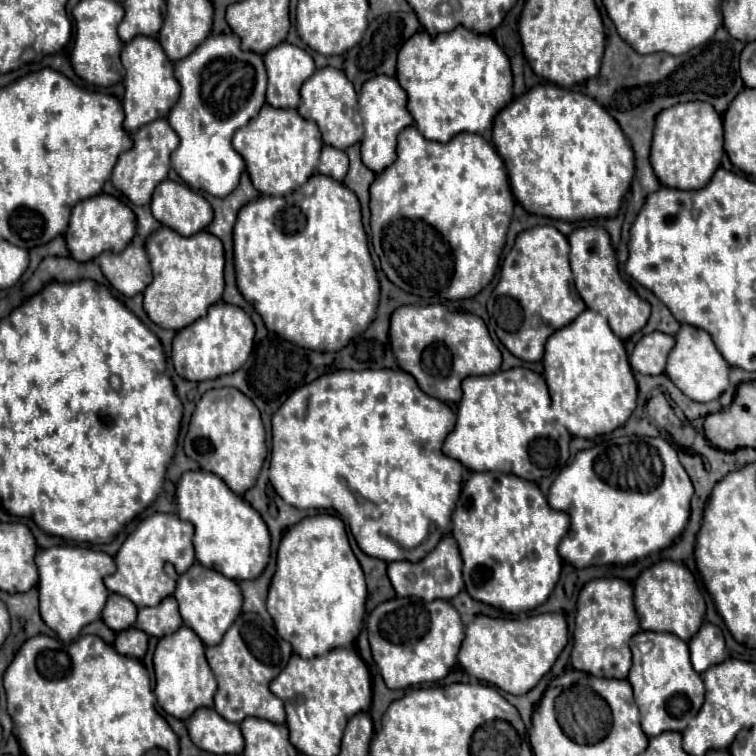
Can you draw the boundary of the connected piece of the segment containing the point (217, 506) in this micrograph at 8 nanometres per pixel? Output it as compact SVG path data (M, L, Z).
M195 470L185 472L177 484L177 514L195 526L193 546L197 562L219 570L231 580L257 578L269 562L271 536L259 512L235 494L217 474Z

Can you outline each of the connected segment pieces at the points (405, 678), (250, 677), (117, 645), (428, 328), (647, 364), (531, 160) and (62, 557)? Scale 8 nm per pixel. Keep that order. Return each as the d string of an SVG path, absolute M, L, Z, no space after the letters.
M393 598L379 604L367 620L369 644L373 660L389 688L407 688L421 682L435 682L449 674L455 666L463 634L459 612L447 600L419 600L419 598Z
M243 612L229 626L223 640L217 646L207 648L207 662L217 678L215 710L235 724L243 722L247 716L257 716L275 724L283 724L283 702L269 690L269 684L283 670L283 666L287 666L291 654L291 644L279 638L271 622L265 622L259 614Z
M131 626L117 634L113 648L119 650L119 654L131 656L131 658L143 658L147 652L147 640L149 640L149 636L143 634L143 630Z
M405 304L405 306L399 306L391 314L389 340L391 340L391 348L393 348L393 354L397 358L399 368L409 372L417 380L417 384L423 392L427 392L443 402L459 402L461 380L467 374L493 374L501 367L501 352L493 344L485 322L479 316L473 316L473 314L461 312L461 310L449 310L441 304L425 304L425 306Z
M665 332L645 334L635 344L635 350L629 358L629 364L635 372L641 372L641 374L649 374L649 376L663 374L667 354L671 352L673 346L675 346L675 338L671 334L665 334Z
M537 84L505 106L493 122L493 144L507 166L513 194L521 206L531 214L567 222L615 216L635 172L633 150L615 118L591 96L557 84Z
M53 546L39 550L35 556L39 568L39 606L45 624L57 632L63 642L73 642L81 628L101 616L109 590L103 584L107 574L115 572L113 556L81 548L81 546Z

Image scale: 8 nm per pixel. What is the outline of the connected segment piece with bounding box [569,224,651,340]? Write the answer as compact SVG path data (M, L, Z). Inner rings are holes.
M589 224L579 226L569 234L569 246L571 246L569 258L571 258L575 288L581 294L581 298L585 300L587 308L603 312L609 320L611 330L621 340L627 340L629 336L639 332L651 314L651 306L647 300L641 300L635 294L635 290L619 276L617 258L615 258L615 250L613 250L609 232L603 226L589 226Z

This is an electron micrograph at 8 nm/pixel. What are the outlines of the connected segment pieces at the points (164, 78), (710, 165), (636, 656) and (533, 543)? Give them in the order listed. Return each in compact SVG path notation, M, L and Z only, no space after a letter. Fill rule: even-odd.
M135 36L131 42L123 46L121 62L125 66L125 96L123 96L125 122L123 122L123 128L127 132L133 132L143 124L153 122L155 118L165 118L171 106L179 98L179 82L173 76L173 62L167 58L157 38Z
M701 100L675 104L665 108L655 118L655 132L651 144L651 166L665 186L679 190L697 190L705 186L717 170L723 156L723 120L721 114Z
M641 630L631 638L631 652L633 652L633 666L627 672L627 680L633 686L635 704L641 712L643 732L647 736L657 736L657 734L667 732L667 730L683 732L687 726L687 720L691 720L699 712L699 706L703 704L703 696L705 696L701 674L697 674L693 670L691 660L689 660L687 642L677 638L675 634L669 634L669 632L645 632L645 630Z
M471 472L451 522L463 558L463 580L475 600L519 614L549 598L561 574L557 546L567 534L569 518L549 506L535 482L505 472Z

